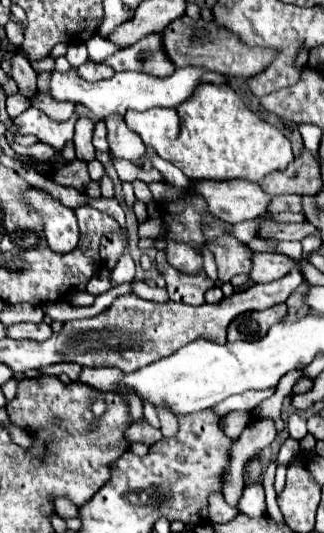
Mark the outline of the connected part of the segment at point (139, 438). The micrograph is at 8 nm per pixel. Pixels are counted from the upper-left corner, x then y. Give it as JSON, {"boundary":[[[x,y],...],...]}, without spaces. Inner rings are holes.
{"boundary":[[[141,419],[139,423],[131,425],[131,429],[127,429],[123,437],[125,437],[129,443],[145,443],[145,445],[153,445],[153,443],[157,443],[163,435],[161,435],[159,429],[153,429],[145,419]]]}

